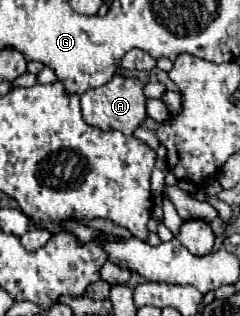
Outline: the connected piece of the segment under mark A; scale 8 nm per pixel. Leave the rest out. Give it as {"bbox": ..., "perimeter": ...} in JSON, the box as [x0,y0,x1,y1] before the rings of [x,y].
{"bbox":[81,75,147,135],"perimeter":[[[115,75],[109,83],[89,89],[87,93],[81,95],[81,111],[83,111],[83,121],[87,125],[99,127],[103,131],[121,131],[125,135],[133,135],[133,131],[139,127],[139,123],[147,117],[145,111],[145,101],[147,97],[143,95],[143,83],[135,77],[125,77],[125,75]]]}

